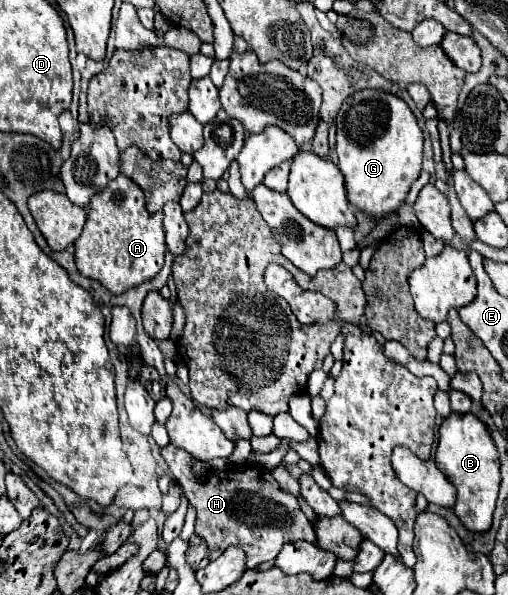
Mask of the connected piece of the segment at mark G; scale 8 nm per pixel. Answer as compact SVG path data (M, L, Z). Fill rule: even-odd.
M372 90L350 96L336 116L338 168L346 180L350 204L374 218L396 212L420 176L422 146L422 130L404 100Z

